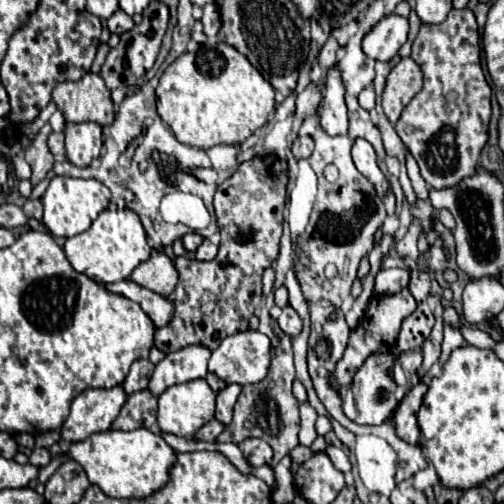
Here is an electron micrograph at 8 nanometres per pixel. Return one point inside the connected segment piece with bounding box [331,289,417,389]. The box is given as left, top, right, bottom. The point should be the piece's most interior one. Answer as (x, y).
(377, 331)

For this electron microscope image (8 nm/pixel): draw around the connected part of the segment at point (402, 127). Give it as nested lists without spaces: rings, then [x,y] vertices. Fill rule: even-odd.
[[[451,9],[443,23],[421,25],[421,31],[413,41],[411,59],[421,67],[425,83],[423,89],[411,99],[411,103],[405,105],[399,121],[395,123],[395,131],[417,159],[427,185],[435,189],[455,187],[455,183],[475,173],[481,149],[487,143],[487,127],[491,119],[491,87],[485,81],[479,63],[479,31],[475,15],[469,9]]]

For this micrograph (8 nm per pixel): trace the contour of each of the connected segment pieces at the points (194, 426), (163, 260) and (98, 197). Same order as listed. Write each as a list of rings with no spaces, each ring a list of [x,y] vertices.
[[[205,379],[173,385],[159,397],[157,421],[161,431],[193,437],[215,415],[215,393]]]
[[[153,251],[151,257],[147,261],[143,261],[131,273],[129,279],[141,287],[147,287],[147,289],[163,295],[163,297],[171,297],[179,277],[177,277],[177,269],[169,257]]]
[[[53,177],[47,191],[41,197],[43,203],[43,225],[55,237],[73,237],[89,229],[93,219],[107,209],[111,191],[97,179],[73,179],[73,177]]]

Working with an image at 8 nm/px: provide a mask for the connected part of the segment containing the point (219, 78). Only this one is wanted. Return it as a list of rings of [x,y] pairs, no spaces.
[[[225,43],[217,45],[203,45],[197,53],[183,53],[175,59],[161,75],[157,85],[157,113],[159,117],[173,129],[175,137],[199,149],[209,149],[213,145],[237,145],[253,135],[255,129],[267,123],[269,111],[275,109],[275,91],[269,81],[241,55],[237,49]]]

